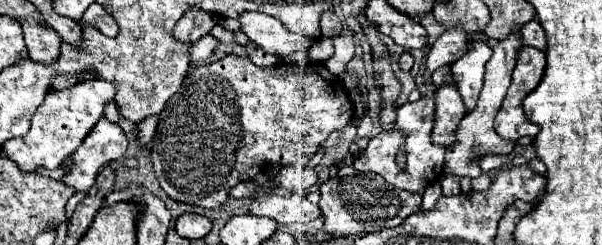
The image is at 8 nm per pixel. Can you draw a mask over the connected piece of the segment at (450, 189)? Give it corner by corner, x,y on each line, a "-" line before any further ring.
446,175
446,177
442,177
440,185
442,185
442,195
460,195
460,193
462,193
460,177
456,177
456,175

